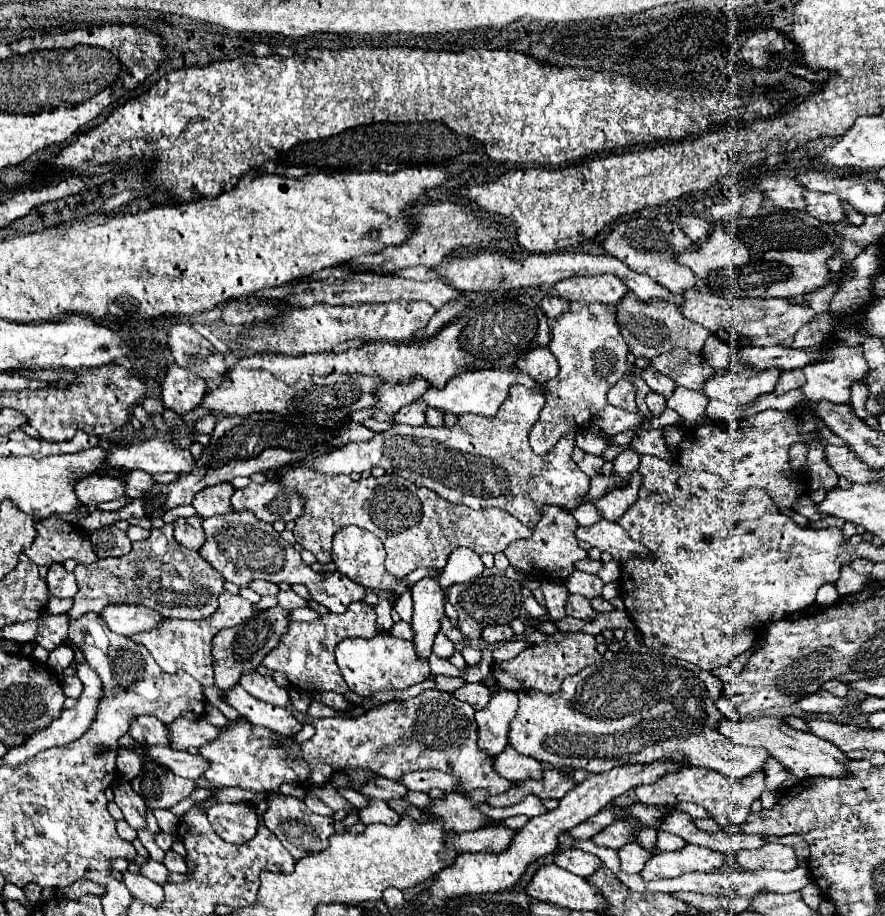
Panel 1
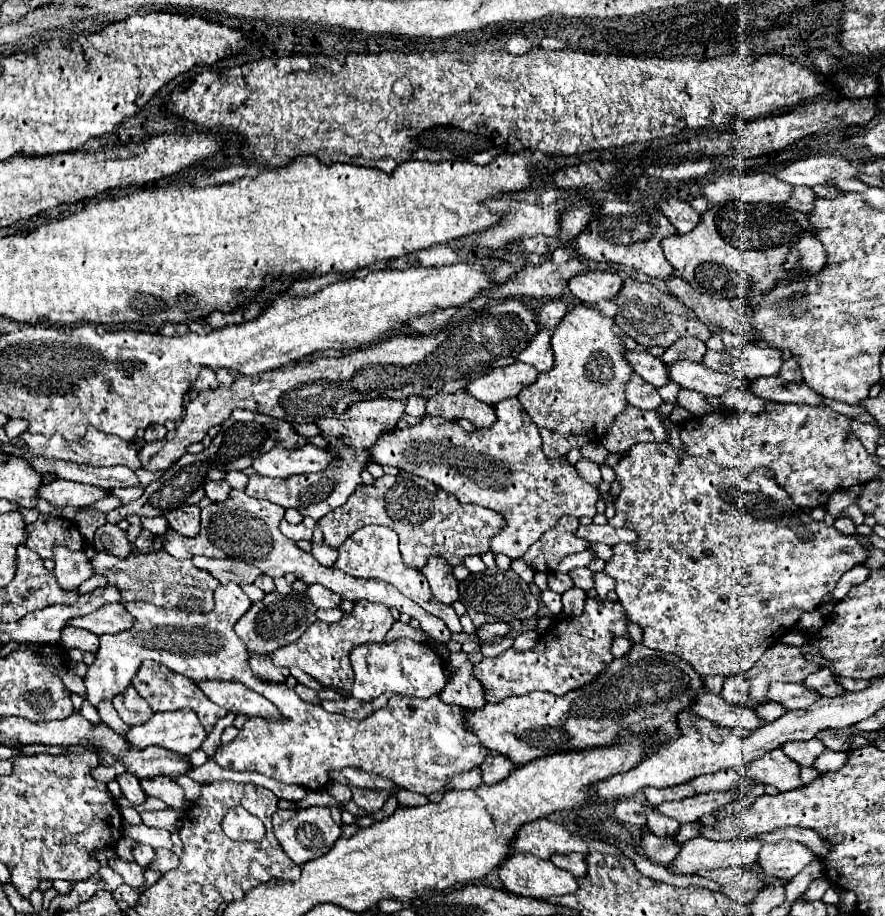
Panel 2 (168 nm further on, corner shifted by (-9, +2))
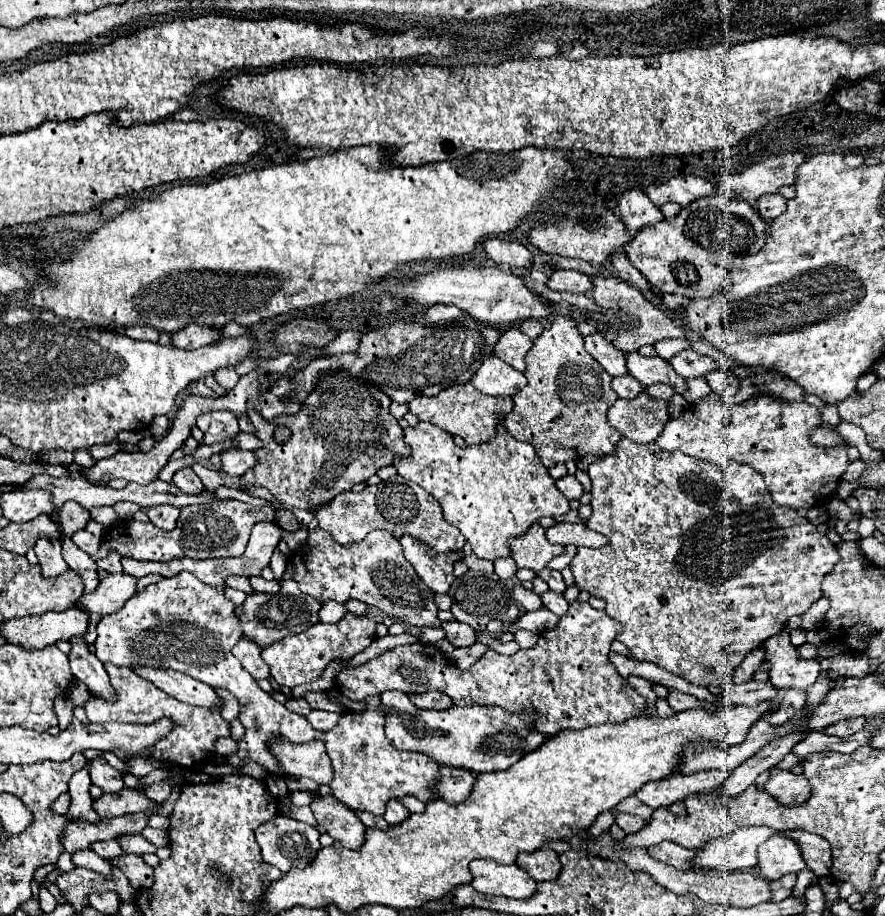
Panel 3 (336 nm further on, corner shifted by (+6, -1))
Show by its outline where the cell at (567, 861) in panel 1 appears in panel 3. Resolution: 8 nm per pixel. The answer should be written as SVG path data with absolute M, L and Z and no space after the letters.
M543 847L537 853L521 853L515 861L521 869L525 869L537 883L539 881L553 881L559 875L559 857L555 851Z

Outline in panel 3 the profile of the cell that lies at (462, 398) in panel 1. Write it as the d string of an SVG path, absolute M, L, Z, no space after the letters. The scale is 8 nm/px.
M489 355L473 375L471 383L485 395L513 397L527 385L527 379L523 373L519 373L499 357Z

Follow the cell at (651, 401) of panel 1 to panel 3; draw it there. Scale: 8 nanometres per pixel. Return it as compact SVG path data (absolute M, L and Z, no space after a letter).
M657 383L657 385L651 385L645 389L653 399L671 399L675 389L671 385L665 385L665 383Z

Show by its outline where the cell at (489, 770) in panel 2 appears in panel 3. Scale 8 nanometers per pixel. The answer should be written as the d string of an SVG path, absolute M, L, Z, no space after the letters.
M441 767L439 769L439 777L433 785L433 791L437 795L437 799L449 803L449 805L459 805L461 801L465 801L473 789L475 783L475 775L463 769L449 769L449 767Z

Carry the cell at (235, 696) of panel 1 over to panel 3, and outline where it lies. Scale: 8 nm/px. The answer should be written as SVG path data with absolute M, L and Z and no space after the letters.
M145 665L131 667L139 677L145 677L151 681L155 687L163 689L167 695L173 695L175 699L191 705L201 705L201 707L213 707L213 705L223 705L213 687L185 675L177 673L173 669L149 669Z

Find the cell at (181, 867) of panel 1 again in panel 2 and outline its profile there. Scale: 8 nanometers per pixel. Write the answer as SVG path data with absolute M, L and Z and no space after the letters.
M160 848L160 850L156 850L156 860L150 868L160 870L160 872L168 872L168 870L174 870L176 866L178 866L178 856L172 850Z

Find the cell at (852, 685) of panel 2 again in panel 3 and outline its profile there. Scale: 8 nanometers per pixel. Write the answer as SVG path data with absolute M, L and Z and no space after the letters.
M785 629L765 641L765 663L769 665L769 683L777 689L807 689L820 673L819 659L801 659Z

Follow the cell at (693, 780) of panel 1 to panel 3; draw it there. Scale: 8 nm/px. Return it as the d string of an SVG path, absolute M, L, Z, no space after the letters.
M715 769L699 771L699 773L691 773L691 775L671 773L665 779L645 783L637 791L637 797L651 809L669 807L675 801L683 801L687 795L719 789L725 783L725 777L727 777L727 773L715 771Z

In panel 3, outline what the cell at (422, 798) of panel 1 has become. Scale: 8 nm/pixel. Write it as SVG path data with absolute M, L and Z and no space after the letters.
M391 799L389 803L387 803L387 811L385 811L385 821L387 823L391 823L391 825L397 825L397 823L403 823L407 817L409 817L411 813L409 813L409 809L401 803L401 801L397 801L397 799Z

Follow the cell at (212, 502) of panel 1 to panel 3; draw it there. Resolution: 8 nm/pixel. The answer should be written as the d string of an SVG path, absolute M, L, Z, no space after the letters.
M189 467L179 469L179 471L173 475L173 483L175 483L181 491L191 493L191 495L203 491L203 483L201 483L201 479L199 479L199 477L193 473L193 469L189 469Z

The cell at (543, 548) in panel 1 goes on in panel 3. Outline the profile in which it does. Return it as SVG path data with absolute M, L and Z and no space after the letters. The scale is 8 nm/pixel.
M535 523L525 531L525 535L513 537L513 541L509 541L509 551L517 567L541 571L553 557L563 555L565 547L549 543L545 537L545 529L539 523Z

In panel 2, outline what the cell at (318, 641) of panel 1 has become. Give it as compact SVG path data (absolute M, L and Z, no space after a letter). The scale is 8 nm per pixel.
M356 602L354 610L346 614L340 622L326 624L326 622L314 622L308 626L308 630L292 644L274 650L270 654L274 666L298 666L306 674L310 674L314 680L318 680L324 688L334 688L340 692L350 692L352 688L352 666L350 666L350 650L356 644L366 644L366 642L382 642L392 628L394 618L388 606L384 604L372 604L372 602Z

